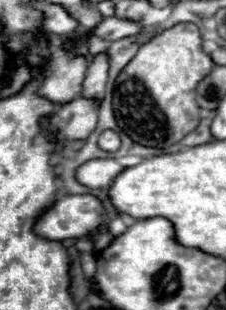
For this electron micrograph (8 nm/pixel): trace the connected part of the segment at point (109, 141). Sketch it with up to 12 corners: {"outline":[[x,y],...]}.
{"outline":[[115,130],[99,136],[99,146],[107,152],[117,152],[121,146]]}

